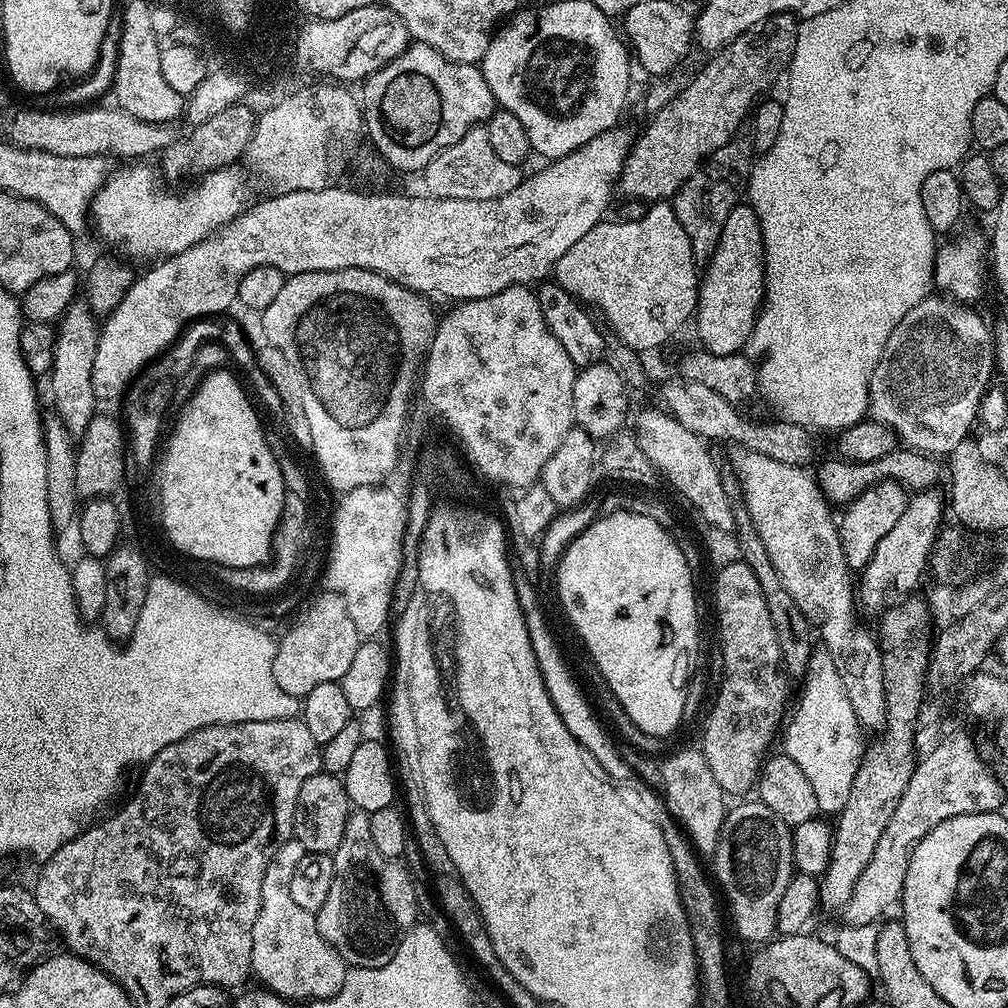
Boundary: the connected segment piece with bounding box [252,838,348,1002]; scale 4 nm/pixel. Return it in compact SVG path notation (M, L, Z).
M293 838L270 858L266 878L262 878L262 902L252 931L252 976L260 979L267 991L293 1002L334 998L342 990L348 973L344 959L318 934L315 915L302 910L290 895L294 866L302 862L304 853L302 842Z

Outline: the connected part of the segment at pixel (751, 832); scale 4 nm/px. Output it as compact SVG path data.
M748 799L733 803L736 805L725 811L718 846L711 857L711 871L726 901L727 911L728 908L732 911L732 924L737 934L746 943L760 946L771 941L777 931L778 906L794 875L794 846L789 824L782 822L782 818L759 799Z

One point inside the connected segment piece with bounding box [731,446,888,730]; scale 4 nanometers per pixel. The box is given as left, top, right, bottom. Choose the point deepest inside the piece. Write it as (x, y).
(790, 513)

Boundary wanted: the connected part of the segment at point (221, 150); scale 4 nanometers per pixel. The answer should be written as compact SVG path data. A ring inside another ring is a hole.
M241 102L222 110L222 114L214 114L210 122L193 124L188 133L177 135L176 140L162 153L164 168L162 172L169 181L179 176L192 176L199 178L207 176L210 172L217 172L237 163L236 159L243 157L248 150L248 143L256 129L257 113L247 108L247 103Z

